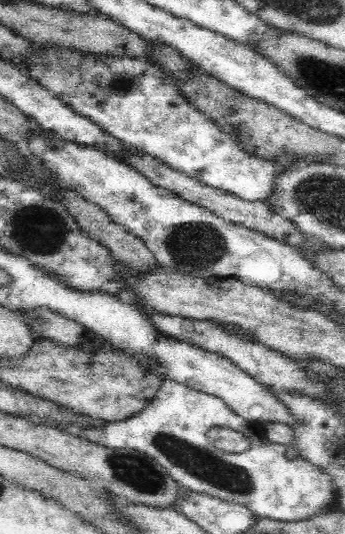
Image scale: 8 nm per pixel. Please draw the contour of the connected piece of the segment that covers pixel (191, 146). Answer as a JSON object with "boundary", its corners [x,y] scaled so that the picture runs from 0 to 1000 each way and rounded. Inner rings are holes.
{"boundary":[[[90,77],[87,90],[81,90],[81,97],[75,97],[72,105],[78,107],[64,112],[64,122],[70,122],[70,131],[64,131],[64,135],[75,137],[81,146],[99,148],[99,152],[116,155],[122,163],[133,163],[133,167],[145,172],[165,176],[168,184],[180,184],[180,189],[191,191],[191,197],[209,200],[220,212],[243,215],[243,219],[278,230],[296,245],[307,245],[310,251],[319,251],[330,258],[348,262],[354,270],[461,298],[461,301],[475,305],[475,309],[493,311],[493,316],[539,326],[554,333],[571,335],[588,345],[612,348],[614,352],[649,356],[655,361],[675,363],[701,375],[725,378],[780,378],[780,367],[794,360],[797,341],[791,341],[791,337],[806,333],[806,326],[812,326],[812,320],[794,303],[722,292],[707,281],[699,281],[699,277],[687,272],[687,266],[678,264],[667,253],[643,247],[638,238],[629,232],[620,232],[617,225],[609,225],[588,210],[577,210],[577,206],[565,202],[565,199],[554,195],[536,180],[530,180],[525,169],[513,165],[510,148],[458,129],[446,118],[409,112],[406,109],[316,105],[316,101],[301,101],[301,105],[275,105],[275,101],[235,97],[235,94],[212,94],[194,90],[194,86],[122,86],[96,82]]]}

